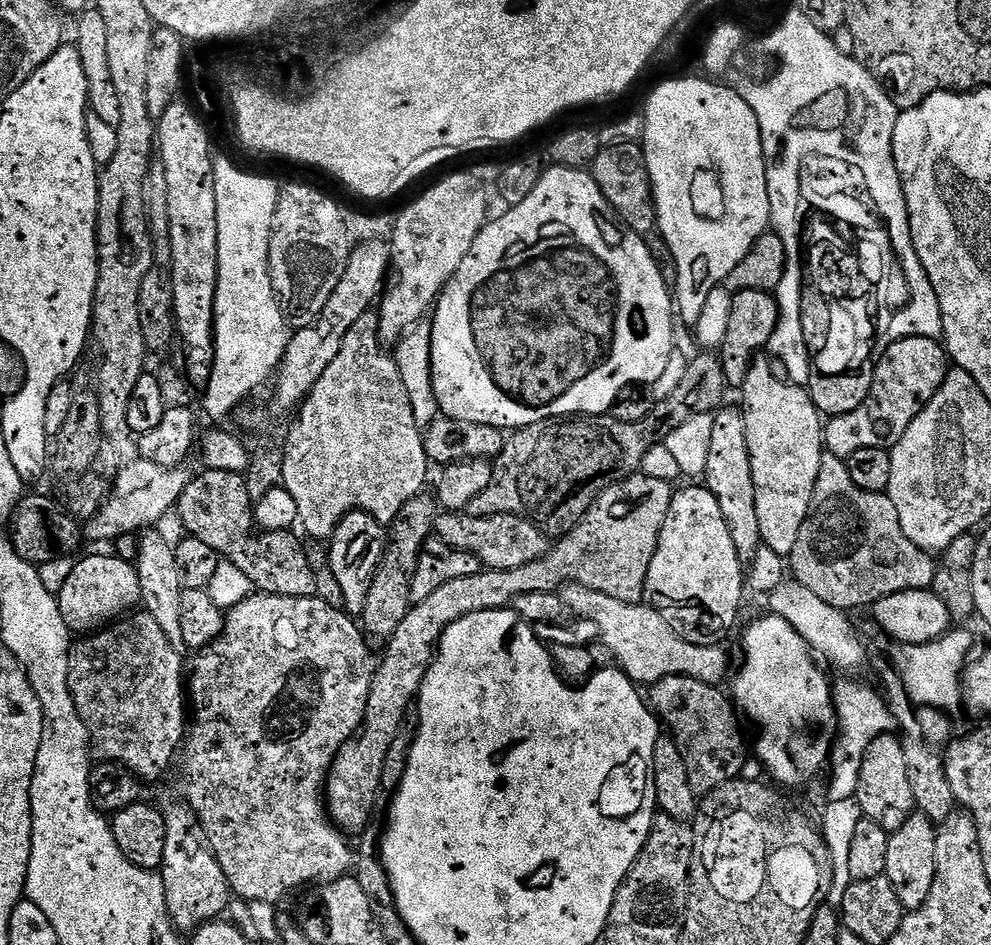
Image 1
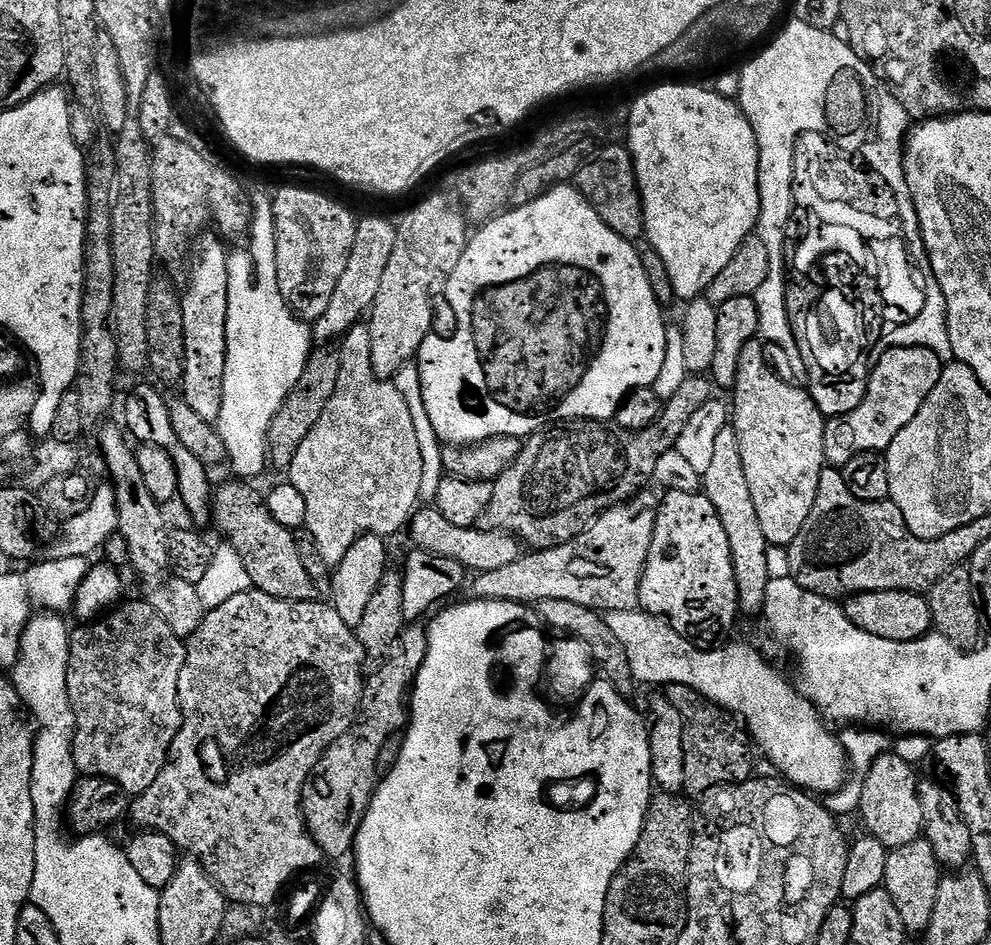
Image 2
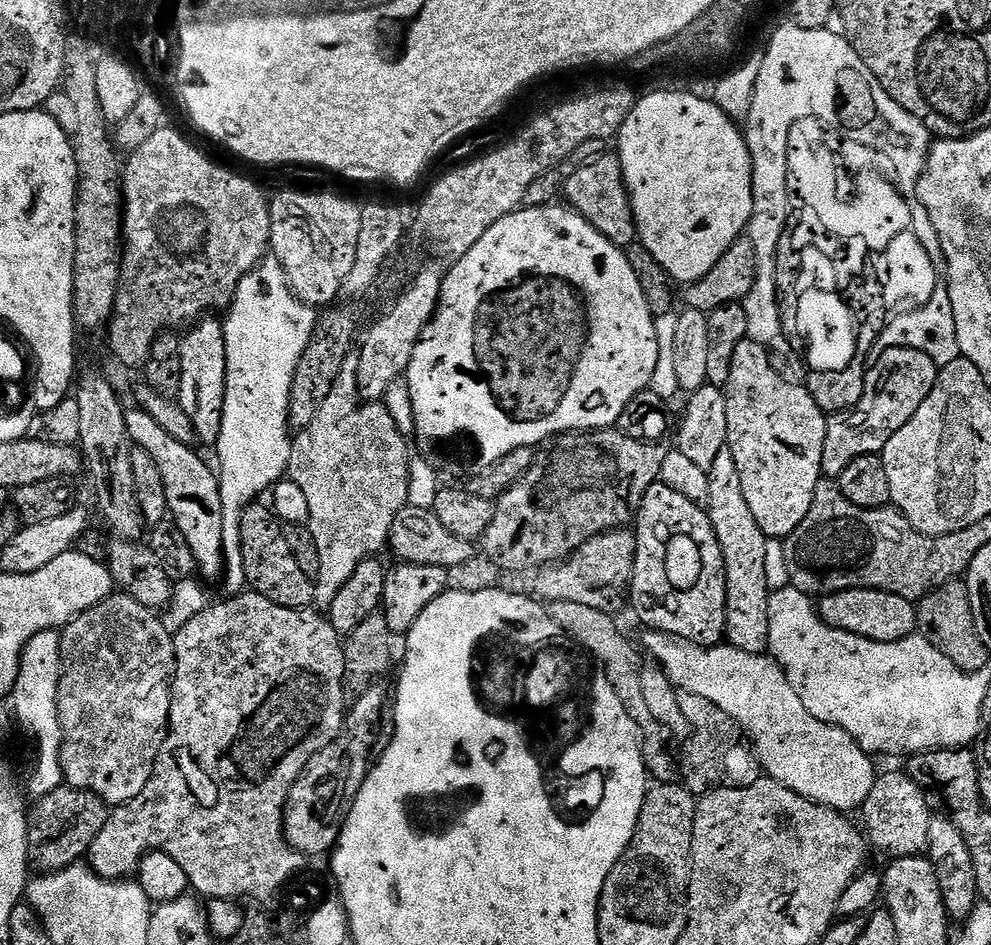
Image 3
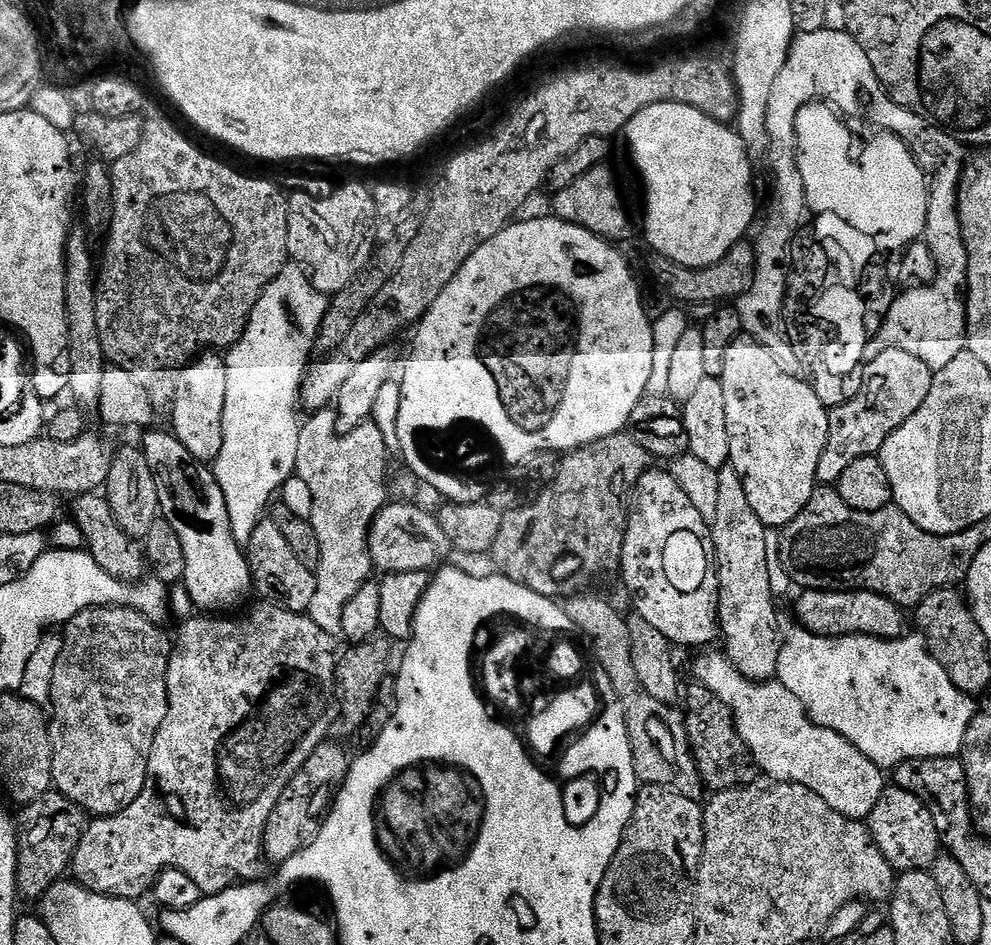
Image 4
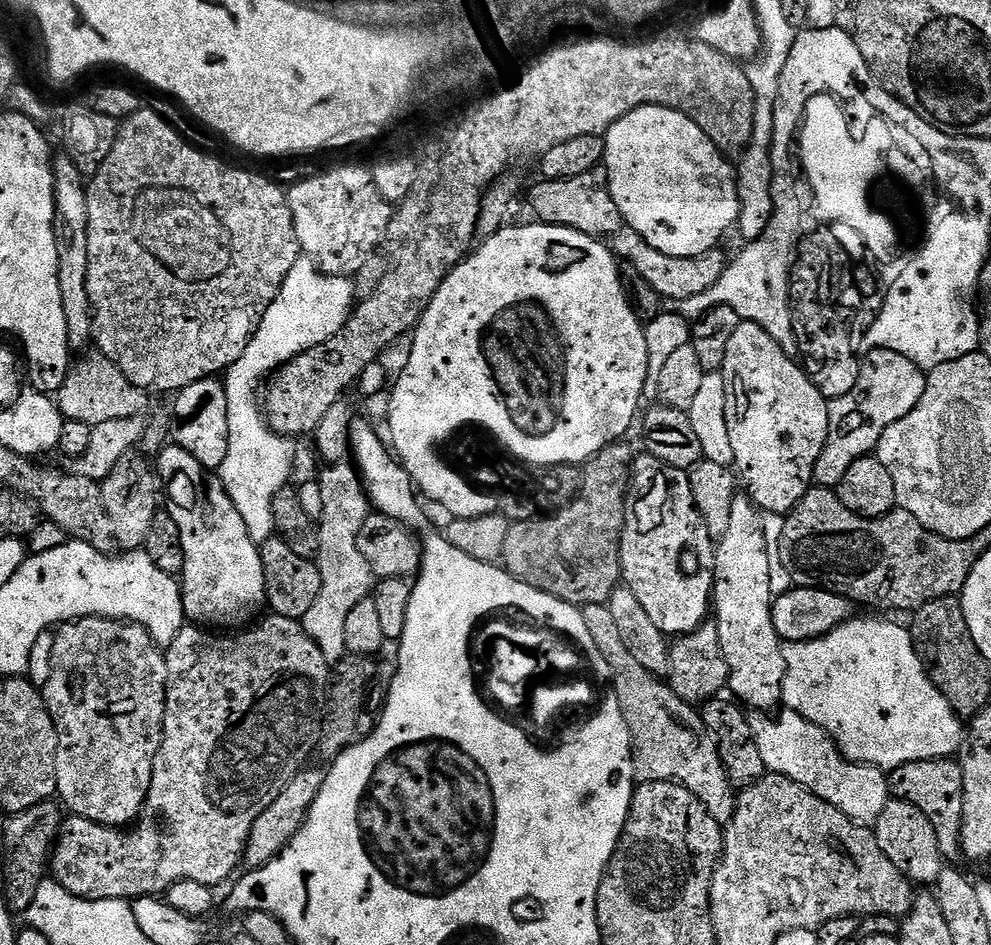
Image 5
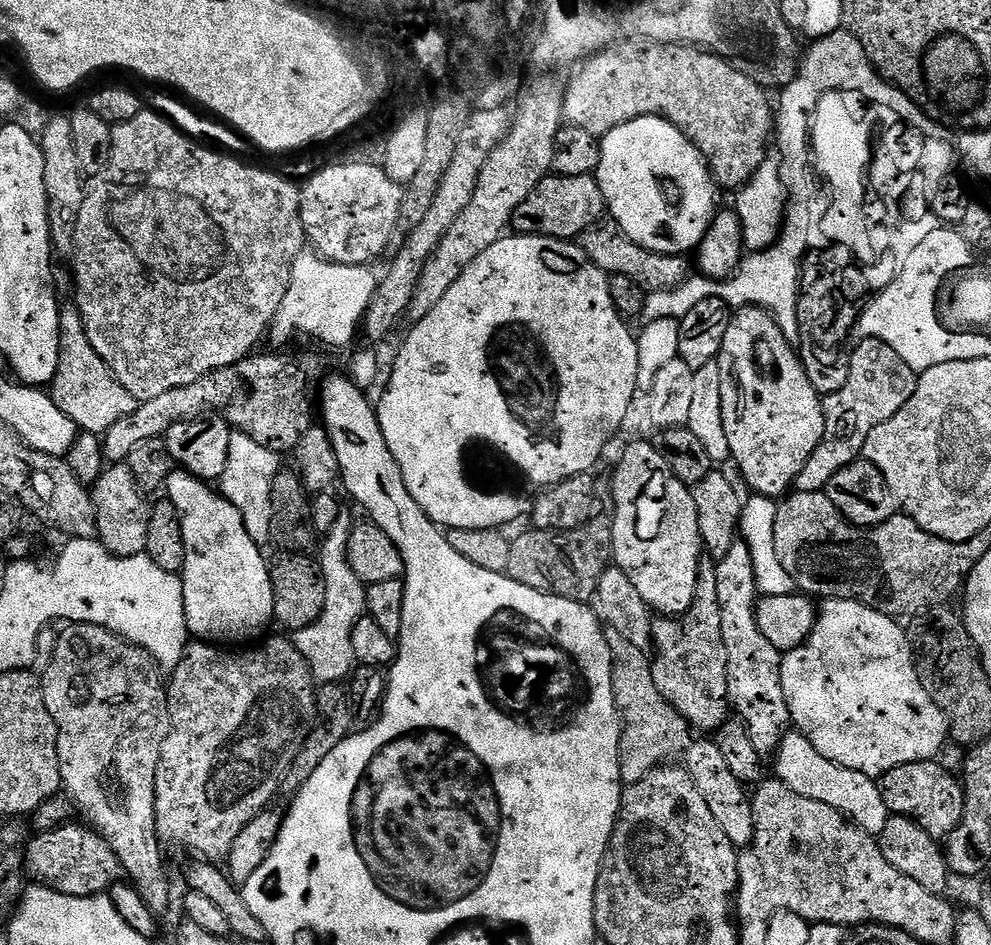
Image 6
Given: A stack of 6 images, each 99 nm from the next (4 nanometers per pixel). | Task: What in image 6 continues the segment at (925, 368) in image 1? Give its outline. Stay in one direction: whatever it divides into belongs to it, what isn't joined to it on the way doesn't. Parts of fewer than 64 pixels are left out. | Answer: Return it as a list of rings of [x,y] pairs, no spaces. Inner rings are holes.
[[[861,340],[857,343],[850,352],[850,378],[846,378],[846,386],[842,386],[842,390],[838,390],[834,394],[823,397],[824,437],[814,450],[810,462],[806,462],[802,474],[798,474],[794,485],[795,491],[825,491],[830,478],[834,478],[834,474],[838,474],[838,470],[842,470],[842,466],[850,466],[850,462],[861,459],[866,446],[866,438],[870,438],[870,430],[874,430],[874,426],[882,426],[882,422],[886,422],[886,418],[894,418],[894,414],[898,414],[898,410],[902,410],[902,406],[906,406],[906,402],[910,402],[916,389],[917,379],[917,372],[910,366],[906,366],[906,362],[902,362],[902,358],[898,358],[898,354],[894,354],[894,350],[890,350],[890,346],[886,346],[886,342]]]

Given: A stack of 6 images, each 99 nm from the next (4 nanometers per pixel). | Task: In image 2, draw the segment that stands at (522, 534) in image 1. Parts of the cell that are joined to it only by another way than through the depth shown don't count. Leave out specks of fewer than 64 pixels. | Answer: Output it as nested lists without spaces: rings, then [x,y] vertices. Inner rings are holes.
[[[424,506],[412,513],[410,521],[410,533],[412,532],[412,544],[415,547],[426,550],[430,554],[439,554],[442,558],[454,558],[466,570],[473,568],[473,573],[479,574],[486,570],[498,570],[501,566],[510,566],[510,562],[518,562],[522,555],[521,541],[508,532],[489,530],[484,526],[467,528],[466,526],[454,526],[434,506]]]

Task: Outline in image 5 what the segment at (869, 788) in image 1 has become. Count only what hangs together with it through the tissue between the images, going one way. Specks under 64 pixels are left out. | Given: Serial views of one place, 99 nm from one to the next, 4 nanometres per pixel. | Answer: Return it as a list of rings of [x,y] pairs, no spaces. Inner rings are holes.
[[[889,799],[888,805],[878,814],[874,825],[876,845],[898,870],[911,880],[913,885],[935,885],[938,874],[946,866],[942,850],[938,846],[938,834],[934,834],[934,826],[930,826],[930,818],[918,810],[918,806],[910,806],[910,802]]]

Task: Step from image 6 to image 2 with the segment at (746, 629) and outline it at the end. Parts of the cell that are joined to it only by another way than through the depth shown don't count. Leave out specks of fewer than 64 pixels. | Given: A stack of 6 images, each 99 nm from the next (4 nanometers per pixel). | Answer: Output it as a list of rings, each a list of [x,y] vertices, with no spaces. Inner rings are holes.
[[[731,426],[722,429],[715,439],[715,453],[711,465],[702,476],[702,492],[710,498],[714,510],[718,510],[718,518],[722,518],[722,530],[726,530],[726,538],[730,542],[741,613],[763,613],[766,586],[774,575],[774,569],[768,565],[770,545],[766,534],[762,534],[762,525],[758,523],[754,497],[746,483],[746,470],[742,470],[742,450],[738,450],[736,431]]]

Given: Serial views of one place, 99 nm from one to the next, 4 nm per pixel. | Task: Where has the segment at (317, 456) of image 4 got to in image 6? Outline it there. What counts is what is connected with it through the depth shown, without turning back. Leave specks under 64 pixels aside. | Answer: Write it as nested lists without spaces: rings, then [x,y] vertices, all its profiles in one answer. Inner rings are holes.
[[[342,514],[323,537],[318,548],[318,553],[320,552],[318,563],[326,582],[326,606],[322,606],[322,614],[318,614],[313,624],[295,629],[294,632],[294,643],[298,654],[306,658],[313,680],[324,686],[347,681],[357,667],[350,634],[354,634],[354,626],[358,626],[358,622],[366,614],[368,589],[360,581],[358,574],[354,574],[348,561],[348,543],[353,527],[354,520],[351,520],[348,514]]]

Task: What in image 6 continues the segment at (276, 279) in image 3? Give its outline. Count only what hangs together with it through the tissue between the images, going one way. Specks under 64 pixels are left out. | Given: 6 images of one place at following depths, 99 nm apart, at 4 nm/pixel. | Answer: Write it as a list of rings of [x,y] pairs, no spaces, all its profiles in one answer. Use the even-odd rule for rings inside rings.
[[[315,250],[300,252],[290,274],[290,290],[286,290],[282,306],[278,306],[270,336],[276,340],[288,340],[295,332],[301,332],[332,348],[346,347],[356,332],[358,336],[361,331],[364,316],[376,293],[378,276],[372,270],[362,264],[335,264]],[[233,431],[230,438],[230,458],[223,476],[218,481],[219,491],[240,511],[246,530],[255,544],[264,546],[272,540],[272,503],[270,490],[282,467],[281,457],[275,452],[258,446],[254,438]]]

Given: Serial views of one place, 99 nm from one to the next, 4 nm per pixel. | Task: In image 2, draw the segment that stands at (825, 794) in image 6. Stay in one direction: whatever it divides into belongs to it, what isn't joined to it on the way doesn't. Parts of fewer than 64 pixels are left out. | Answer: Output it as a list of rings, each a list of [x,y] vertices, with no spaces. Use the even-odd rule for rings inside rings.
[[[618,610],[607,613],[606,619],[610,634],[614,634],[614,638],[622,646],[630,662],[633,681],[640,683],[641,680],[644,684],[661,684],[661,686],[685,684],[687,688],[694,689],[718,707],[731,712],[742,721],[755,747],[759,751],[761,748],[768,755],[769,762],[781,772],[777,773],[787,783],[809,794],[829,794],[839,791],[849,779],[849,760],[840,744],[839,735],[827,728],[829,725],[818,715],[816,705],[811,704],[807,696],[798,691],[793,681],[792,685],[778,669],[771,668],[758,649],[751,648],[748,644],[725,643],[723,646],[709,648],[694,644],[682,634],[678,634],[678,630],[671,628],[667,620],[661,616],[652,616],[643,610],[635,612]]]

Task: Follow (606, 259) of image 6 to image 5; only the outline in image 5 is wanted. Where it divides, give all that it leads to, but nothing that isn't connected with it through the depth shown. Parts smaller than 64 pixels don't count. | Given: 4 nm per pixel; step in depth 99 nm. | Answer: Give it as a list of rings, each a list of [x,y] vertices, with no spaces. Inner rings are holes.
[[[627,226],[615,232],[610,237],[610,248],[617,261],[629,264],[654,291],[660,296],[665,296],[665,301],[692,298],[710,289],[718,282],[729,265],[729,257],[724,257],[723,247],[711,248],[704,256],[694,258],[674,258],[670,254],[662,254],[662,250],[654,250],[632,228]]]

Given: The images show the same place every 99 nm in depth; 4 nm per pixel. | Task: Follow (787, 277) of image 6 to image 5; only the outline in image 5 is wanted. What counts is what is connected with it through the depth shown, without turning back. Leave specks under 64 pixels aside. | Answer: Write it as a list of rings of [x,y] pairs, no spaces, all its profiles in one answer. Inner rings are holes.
[[[790,174],[777,175],[772,184],[773,216],[761,236],[756,240],[747,241],[729,265],[718,282],[709,290],[696,294],[692,298],[672,300],[667,303],[667,311],[678,314],[691,322],[718,306],[728,306],[738,314],[740,320],[752,321],[761,326],[765,332],[783,348],[790,357],[797,355],[797,340],[793,332],[792,321],[789,320],[789,300],[784,297],[786,284],[786,266],[792,244],[800,229],[800,194],[796,187],[796,179]]]

